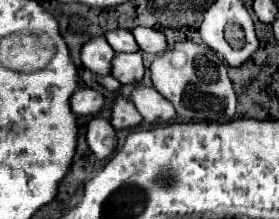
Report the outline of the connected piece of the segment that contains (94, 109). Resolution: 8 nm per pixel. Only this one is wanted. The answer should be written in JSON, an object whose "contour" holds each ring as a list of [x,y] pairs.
{"contour":[[[82,87],[72,95],[70,103],[72,103],[72,111],[76,115],[98,115],[106,103],[106,97],[98,89]]]}

